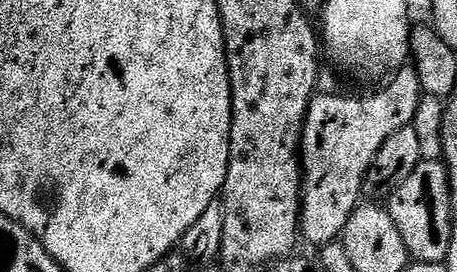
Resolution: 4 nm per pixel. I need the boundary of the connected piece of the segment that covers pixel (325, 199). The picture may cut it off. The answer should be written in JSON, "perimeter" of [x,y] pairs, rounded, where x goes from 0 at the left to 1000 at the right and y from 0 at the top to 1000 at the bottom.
{"perimeter":[[[904,250],[869,257],[845,305],[829,342],[810,342],[803,357],[737,357],[731,342],[705,338],[681,357],[661,452],[656,529],[663,643],[656,871],[663,890],[711,908],[746,875],[761,801],[788,750],[792,662],[823,555],[840,540],[849,496],[891,471],[912,423],[915,357],[926,353],[926,335]]]}

